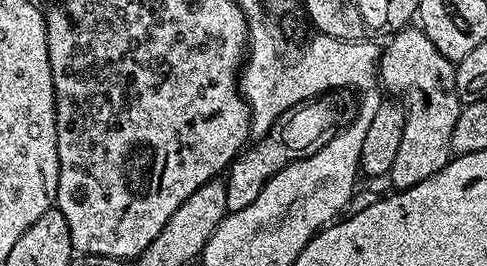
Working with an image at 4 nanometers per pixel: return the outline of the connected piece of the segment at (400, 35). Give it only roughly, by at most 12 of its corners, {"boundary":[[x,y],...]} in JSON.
{"boundary":[[420,27],[381,48],[379,84],[405,110],[387,180],[400,190],[454,155],[454,61]]}

